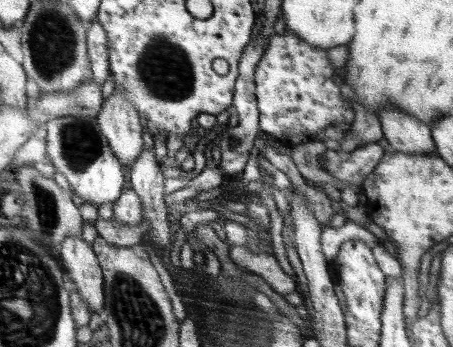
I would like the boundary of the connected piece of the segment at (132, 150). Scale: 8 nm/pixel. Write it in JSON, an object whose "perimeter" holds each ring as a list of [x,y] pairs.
{"perimeter":[[[114,90],[114,93],[104,100],[97,121],[118,162],[124,168],[132,167],[144,149],[144,139],[141,115],[130,103],[130,99],[126,98],[126,91]]]}

